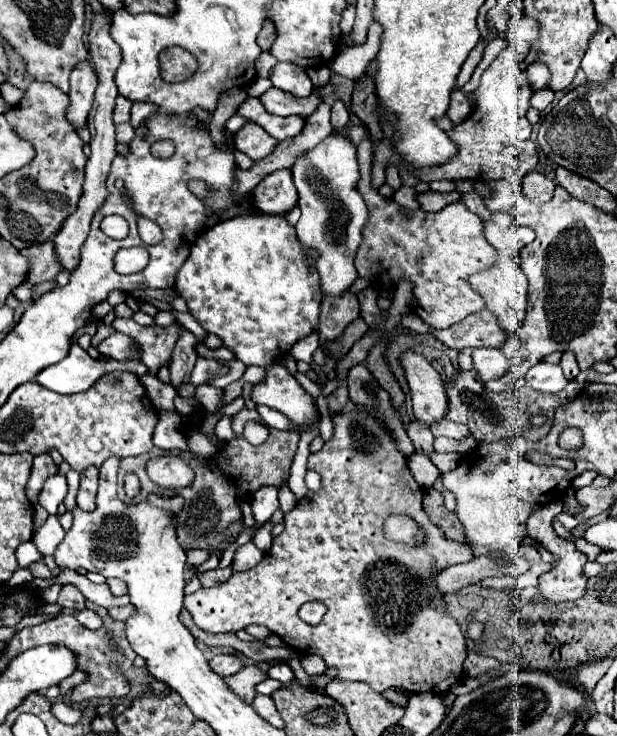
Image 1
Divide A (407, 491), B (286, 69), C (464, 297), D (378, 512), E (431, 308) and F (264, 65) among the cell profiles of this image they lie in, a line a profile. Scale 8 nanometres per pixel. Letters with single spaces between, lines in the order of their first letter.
A D
B
C E
F

